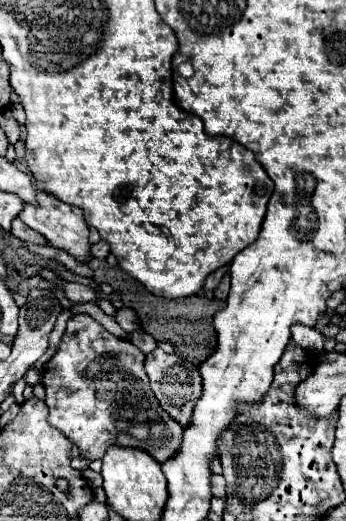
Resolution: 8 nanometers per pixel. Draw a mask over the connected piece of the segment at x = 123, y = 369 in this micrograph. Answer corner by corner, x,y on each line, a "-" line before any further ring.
74,315
66,325
66,333
60,341
58,351
54,353
54,357
46,363
42,371
42,385
46,389
44,401
50,409
48,423
60,429
60,433
64,433
74,445
78,445
80,457
88,461
102,459
108,447
112,445
120,447
120,443
124,443
122,447
144,449
160,465
168,457
174,457
176,449
180,449
180,437
184,435
184,427
176,423
156,401
148,385
148,375
144,373
144,353
136,349
136,359
134,359
132,349
134,347
130,343
108,333
90,315

